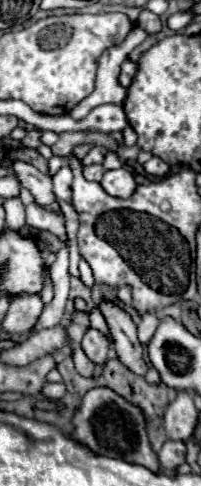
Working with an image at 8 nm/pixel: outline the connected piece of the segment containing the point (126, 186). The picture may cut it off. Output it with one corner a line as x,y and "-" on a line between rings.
124,167
112,169
112,171
104,171
104,175
100,179
100,185
108,195
122,197
122,199
130,197
134,193
134,189
136,189
136,181
134,181
132,173
126,171

